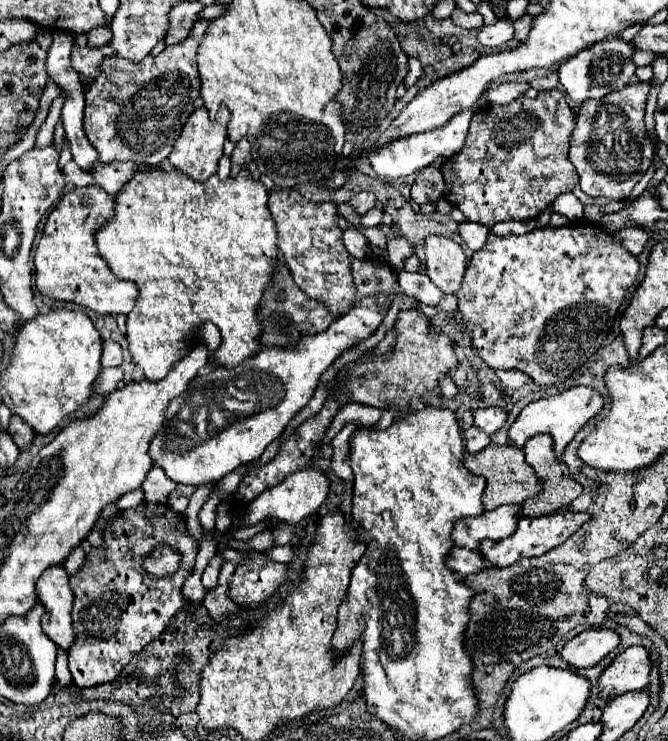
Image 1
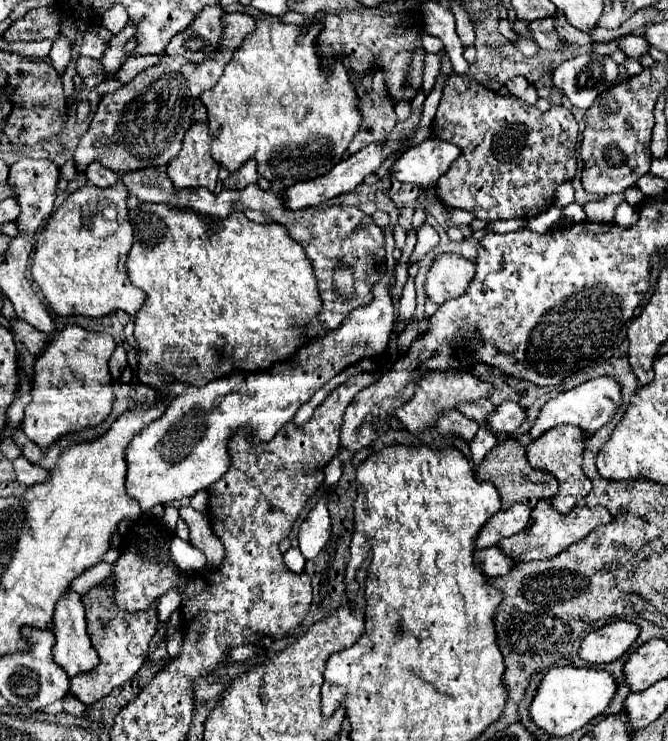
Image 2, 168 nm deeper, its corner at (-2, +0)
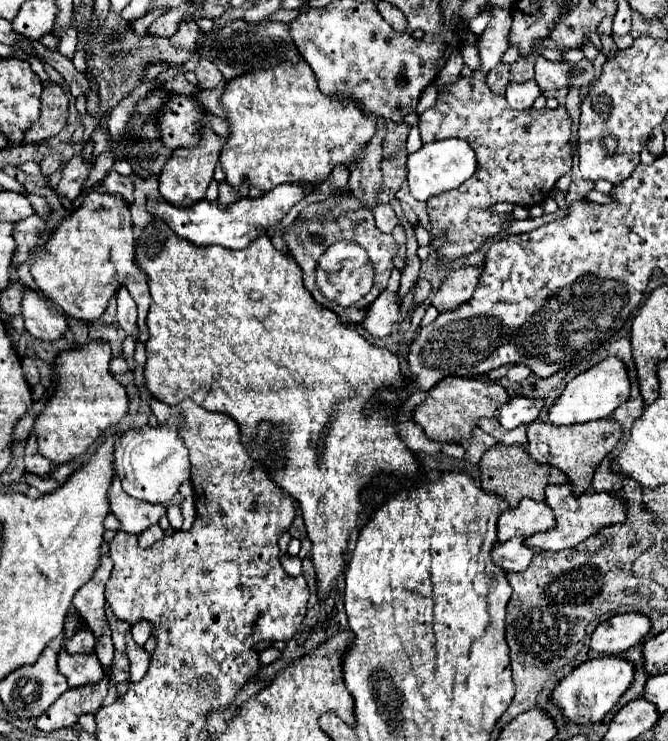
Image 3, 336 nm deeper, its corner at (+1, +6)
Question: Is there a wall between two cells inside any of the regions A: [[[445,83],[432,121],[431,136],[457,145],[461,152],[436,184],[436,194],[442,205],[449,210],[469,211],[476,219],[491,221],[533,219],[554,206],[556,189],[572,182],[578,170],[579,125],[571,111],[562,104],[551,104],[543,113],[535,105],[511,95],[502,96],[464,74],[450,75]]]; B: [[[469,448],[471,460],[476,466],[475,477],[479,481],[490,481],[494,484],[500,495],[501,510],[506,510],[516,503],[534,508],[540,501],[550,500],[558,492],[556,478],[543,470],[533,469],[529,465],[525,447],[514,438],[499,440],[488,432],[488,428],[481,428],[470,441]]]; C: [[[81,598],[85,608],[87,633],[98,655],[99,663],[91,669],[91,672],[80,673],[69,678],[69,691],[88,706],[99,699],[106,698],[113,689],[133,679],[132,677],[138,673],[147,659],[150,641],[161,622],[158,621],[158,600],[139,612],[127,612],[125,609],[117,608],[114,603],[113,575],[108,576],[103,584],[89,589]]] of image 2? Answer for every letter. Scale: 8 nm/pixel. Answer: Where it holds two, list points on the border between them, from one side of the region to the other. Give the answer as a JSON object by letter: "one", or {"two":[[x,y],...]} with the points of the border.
{"A":"one","B":{"two":[[499,440],[487,454],[476,467]]},"C":"one"}

